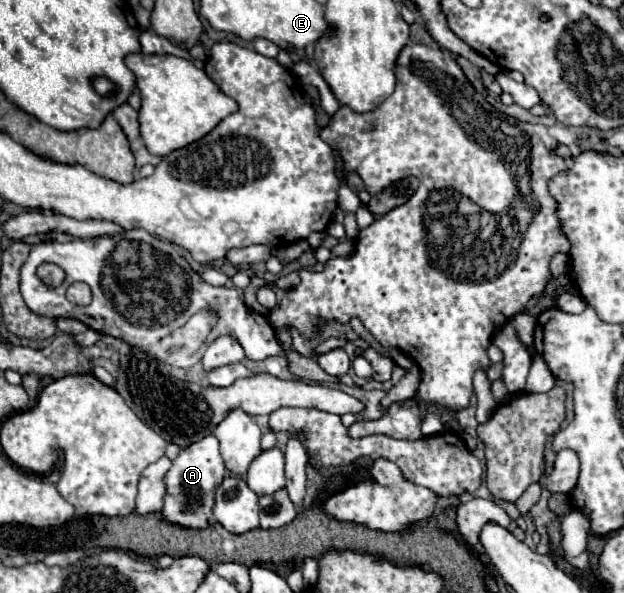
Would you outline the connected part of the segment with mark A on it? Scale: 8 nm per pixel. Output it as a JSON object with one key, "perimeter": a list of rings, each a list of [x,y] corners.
{"perimeter":[[[210,434],[200,442],[180,450],[178,458],[172,462],[168,474],[164,476],[166,496],[162,506],[162,518],[168,524],[192,528],[192,530],[206,530],[212,522],[212,506],[214,506],[214,492],[216,486],[226,478],[224,460],[218,452],[218,440]]]}

